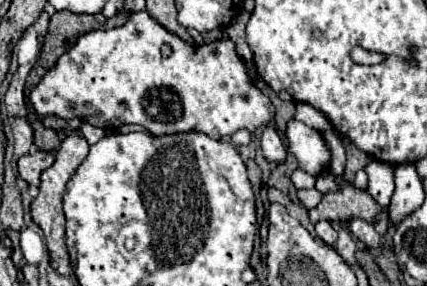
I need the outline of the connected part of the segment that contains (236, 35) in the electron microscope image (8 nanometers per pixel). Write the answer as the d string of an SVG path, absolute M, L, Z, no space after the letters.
M236 16L236 18L232 20L232 24L226 28L226 32L228 32L228 38L230 38L230 40L234 42L234 46L236 46L236 52L238 52L244 60L252 60L252 52L250 52L250 48L248 48L248 44L246 44L246 36L244 36L246 24L248 24L248 16Z

